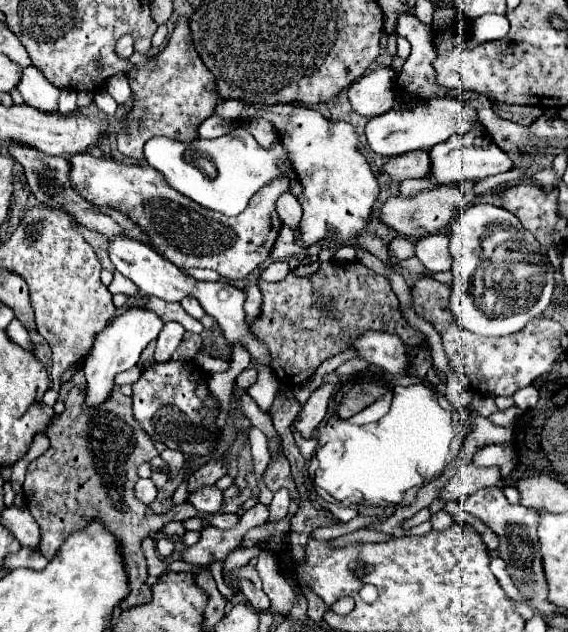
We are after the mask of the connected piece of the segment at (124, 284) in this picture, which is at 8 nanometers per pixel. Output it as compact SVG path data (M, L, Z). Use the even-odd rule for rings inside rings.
M114 274L114 280L112 284L108 286L108 290L112 294L128 294L128 296L136 296L138 294L138 288L134 286L134 282L130 282L128 278L122 278L122 274Z

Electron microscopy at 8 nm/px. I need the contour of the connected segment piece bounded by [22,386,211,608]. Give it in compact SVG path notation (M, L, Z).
M74 386L68 392L66 410L60 416L54 416L48 430L48 452L28 464L22 484L24 496L30 514L40 526L40 550L48 560L54 558L58 546L62 546L74 530L84 528L90 520L104 520L122 546L122 556L132 586L130 596L124 600L124 608L142 606L152 598L152 590L146 584L148 566L142 552L142 540L171 521L183 522L194 517L205 520L211 514L200 513L189 502L183 502L165 515L146 516L146 506L134 498L134 484L138 482L136 468L158 456L158 450L154 448L150 436L134 420L132 400L124 396L118 386L114 386L104 404L86 406L84 400L86 390Z

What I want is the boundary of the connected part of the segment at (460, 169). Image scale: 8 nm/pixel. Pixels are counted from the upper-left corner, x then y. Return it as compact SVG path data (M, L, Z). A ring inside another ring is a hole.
M484 130L458 134L442 144L436 144L430 152L430 158L432 158L432 176L436 178L438 184L450 184L458 180L482 180L488 176L508 172L516 166L516 162L504 150L500 150L492 142L490 134L486 134Z

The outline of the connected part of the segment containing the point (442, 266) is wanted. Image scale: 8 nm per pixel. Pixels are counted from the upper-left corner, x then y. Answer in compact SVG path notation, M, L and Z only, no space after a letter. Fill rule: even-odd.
M434 234L420 238L416 244L418 260L432 272L450 270L454 258L450 254L450 238L446 234Z

